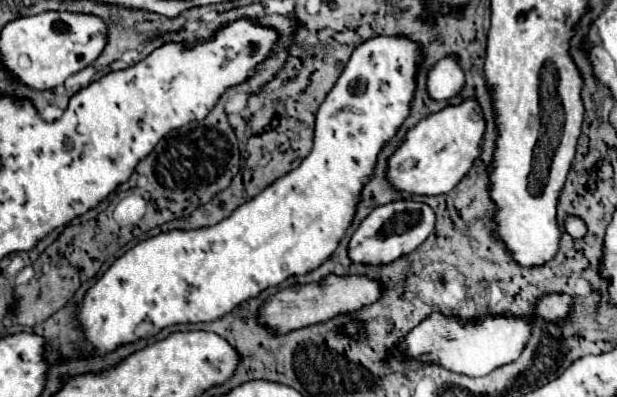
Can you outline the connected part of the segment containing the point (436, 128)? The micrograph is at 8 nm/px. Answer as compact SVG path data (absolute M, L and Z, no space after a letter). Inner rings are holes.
M464 99L422 119L408 131L402 147L388 159L388 179L398 191L440 195L452 191L482 153L486 119L476 99Z

